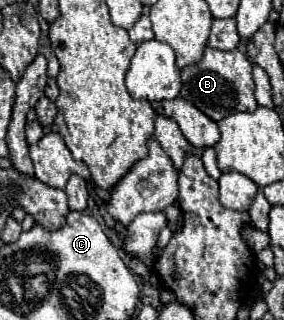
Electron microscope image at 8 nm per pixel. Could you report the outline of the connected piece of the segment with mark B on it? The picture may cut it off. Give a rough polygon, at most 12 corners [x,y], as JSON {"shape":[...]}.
{"shape":[[206,48],[180,96],[214,122],[254,112],[252,62]]}

